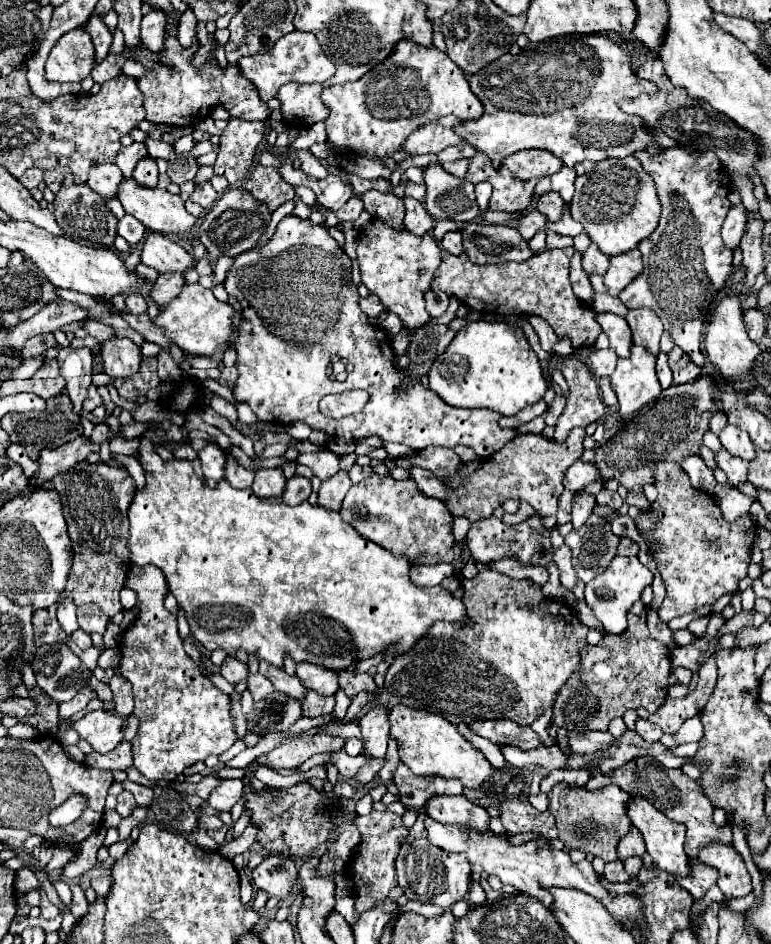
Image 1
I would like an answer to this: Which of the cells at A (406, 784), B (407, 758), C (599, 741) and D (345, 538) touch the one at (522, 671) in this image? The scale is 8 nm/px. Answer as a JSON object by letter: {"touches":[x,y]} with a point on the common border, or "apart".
{"A":"apart","B":{"touches":[426,711]},"C":"apart","D":{"touches":[441,621]}}

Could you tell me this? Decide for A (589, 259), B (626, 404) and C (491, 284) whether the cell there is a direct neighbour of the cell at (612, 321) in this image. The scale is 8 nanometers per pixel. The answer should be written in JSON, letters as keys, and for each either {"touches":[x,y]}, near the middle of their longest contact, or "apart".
{"A":"apart","B":{"touches":[628,356]},"C":{"touches":[598,323]}}

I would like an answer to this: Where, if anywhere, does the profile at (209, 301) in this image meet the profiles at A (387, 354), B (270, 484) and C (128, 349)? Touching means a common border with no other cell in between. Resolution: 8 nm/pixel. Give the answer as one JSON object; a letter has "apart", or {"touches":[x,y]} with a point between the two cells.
{"A":{"touches":[235,339]},"B":"apart","C":"apart"}

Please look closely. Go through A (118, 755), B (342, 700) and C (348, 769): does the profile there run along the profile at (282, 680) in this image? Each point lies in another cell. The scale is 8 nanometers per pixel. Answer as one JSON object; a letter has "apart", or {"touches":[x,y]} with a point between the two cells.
{"A":"apart","B":"apart","C":"apart"}

